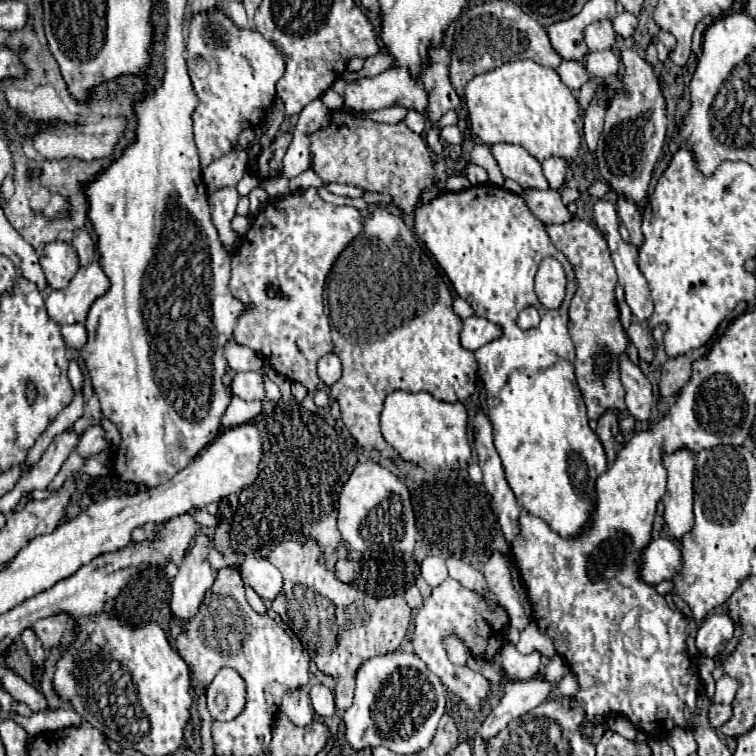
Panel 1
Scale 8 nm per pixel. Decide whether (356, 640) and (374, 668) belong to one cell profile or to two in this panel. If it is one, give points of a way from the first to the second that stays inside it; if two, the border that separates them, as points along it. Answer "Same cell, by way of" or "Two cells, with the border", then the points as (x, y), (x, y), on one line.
Two cells, with the border (344, 711), (350, 709), (350, 706), (354, 703), (358, 668), (371, 657), (395, 652), (397, 649), (402, 648)

